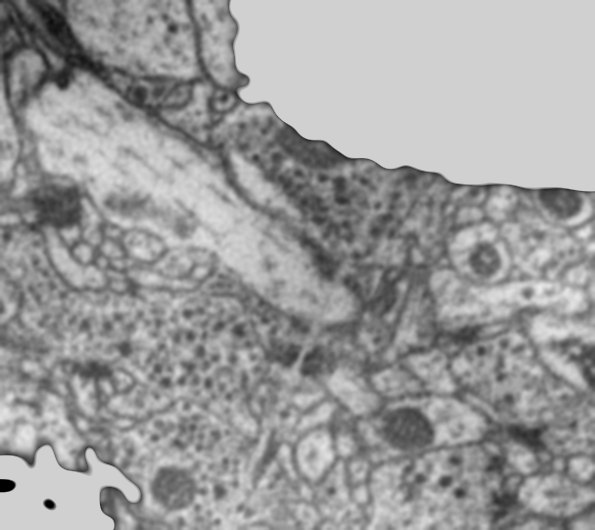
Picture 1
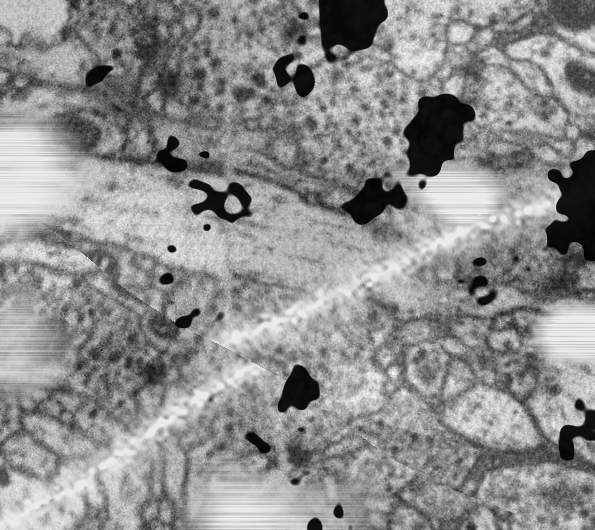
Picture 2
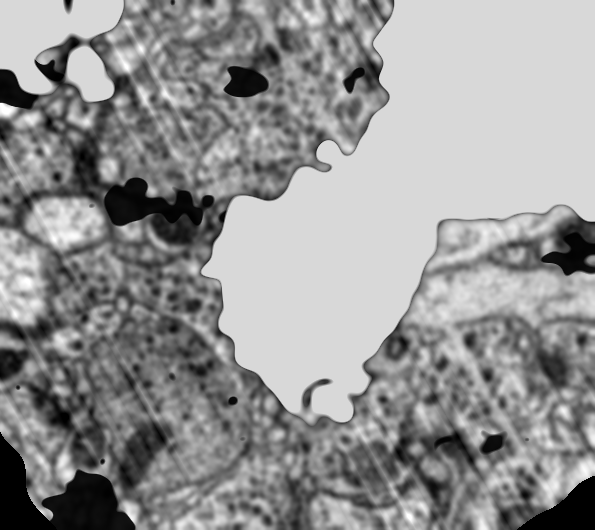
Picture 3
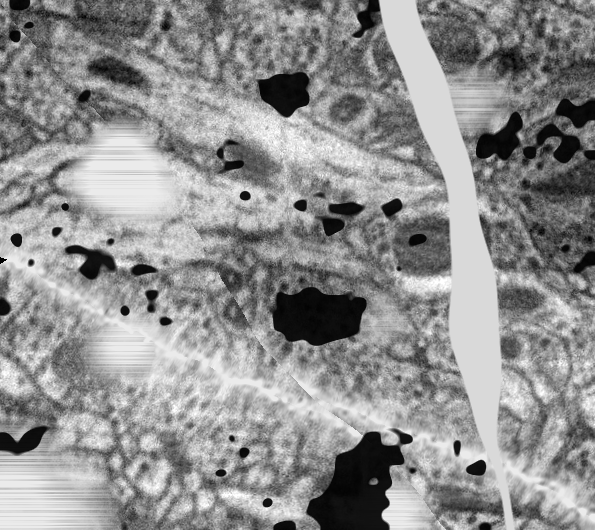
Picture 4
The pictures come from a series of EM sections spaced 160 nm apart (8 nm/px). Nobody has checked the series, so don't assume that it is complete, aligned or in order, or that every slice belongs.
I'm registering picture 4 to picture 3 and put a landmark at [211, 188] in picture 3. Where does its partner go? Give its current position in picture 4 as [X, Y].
[424, 371]

